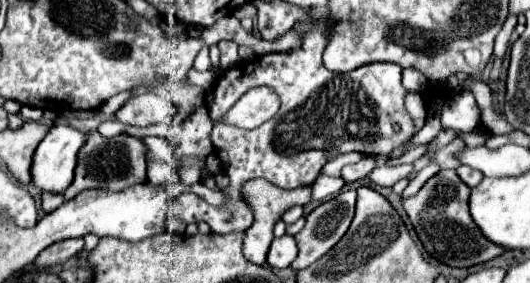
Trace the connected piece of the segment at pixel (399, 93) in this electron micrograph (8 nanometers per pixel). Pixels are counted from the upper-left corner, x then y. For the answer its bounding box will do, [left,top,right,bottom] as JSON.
[168,21,414,235]

